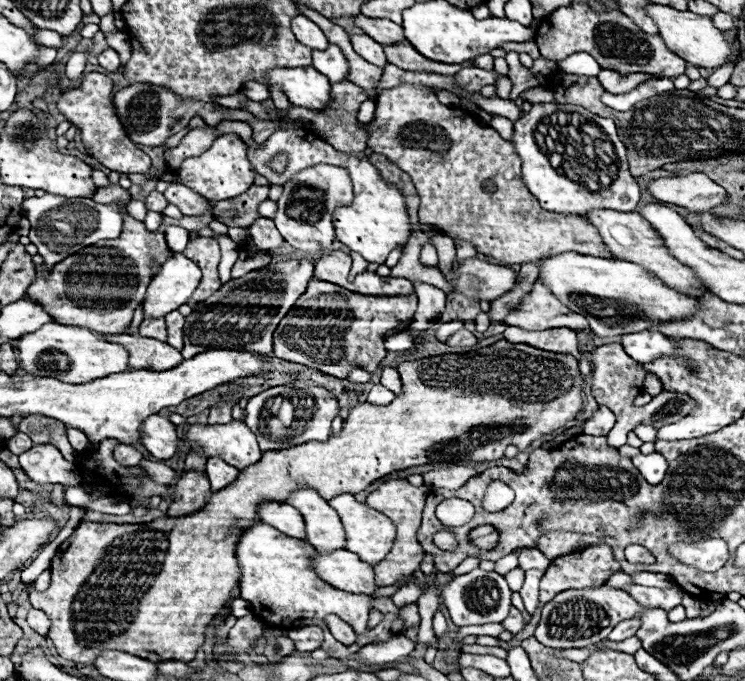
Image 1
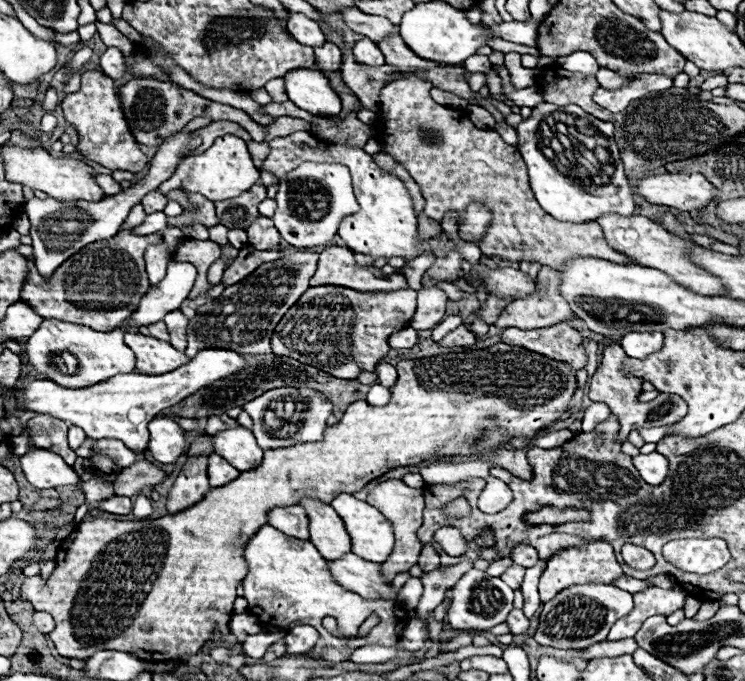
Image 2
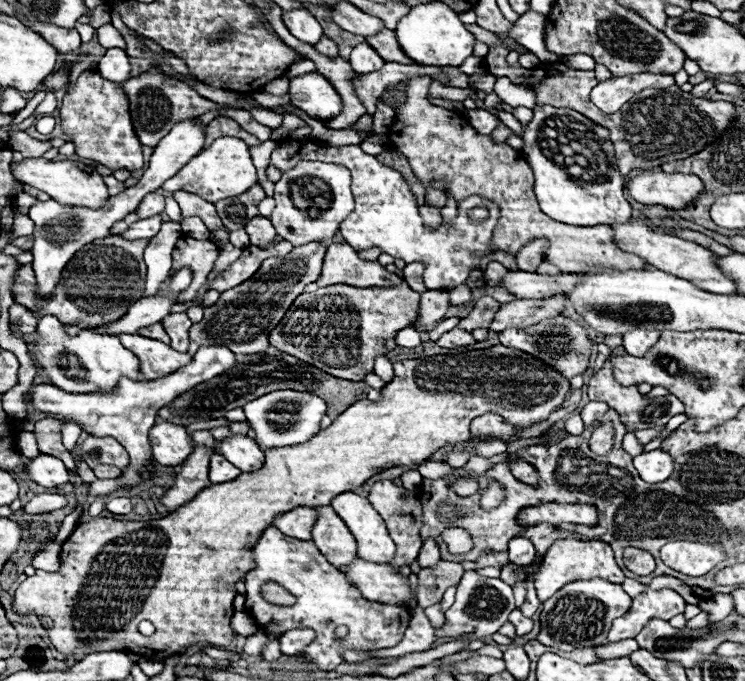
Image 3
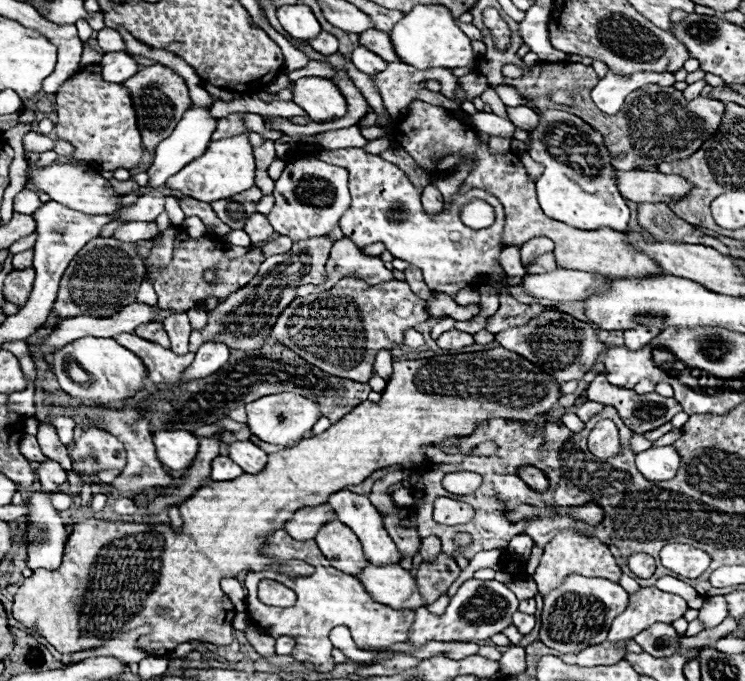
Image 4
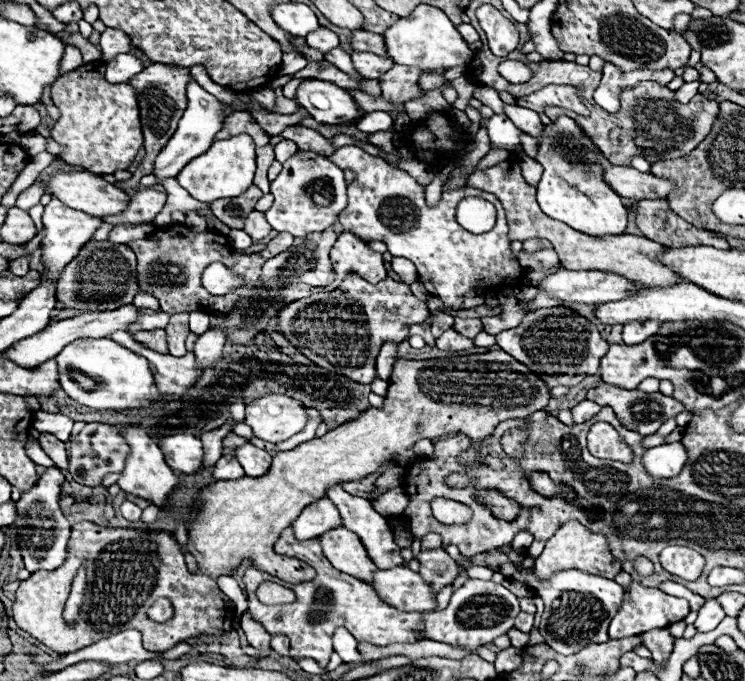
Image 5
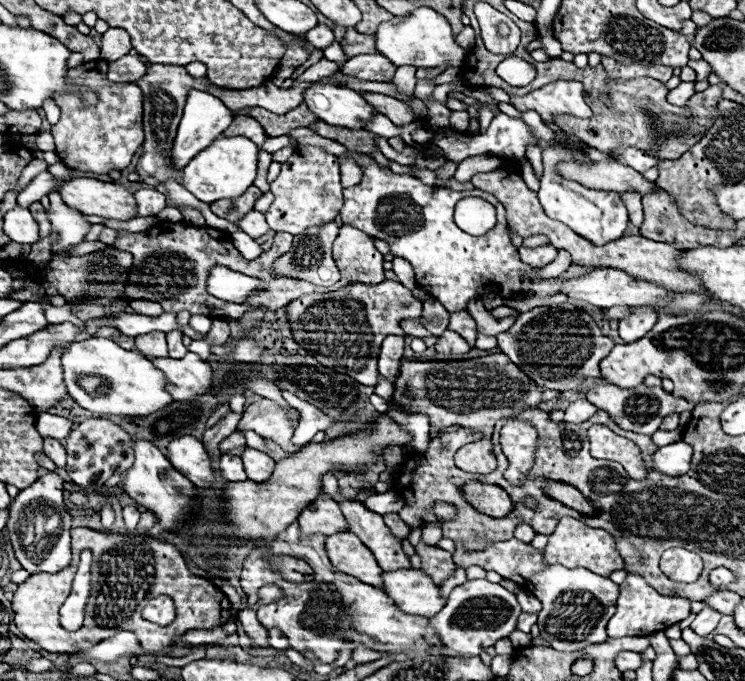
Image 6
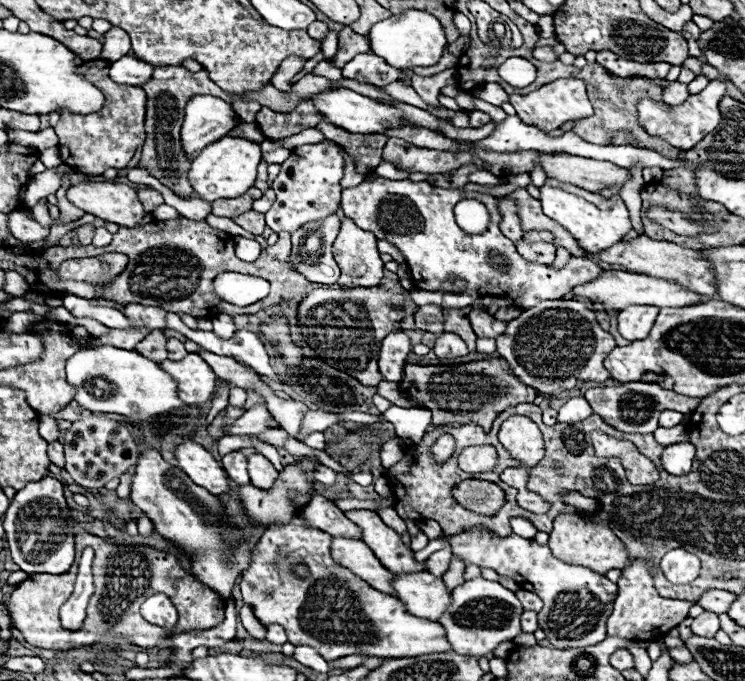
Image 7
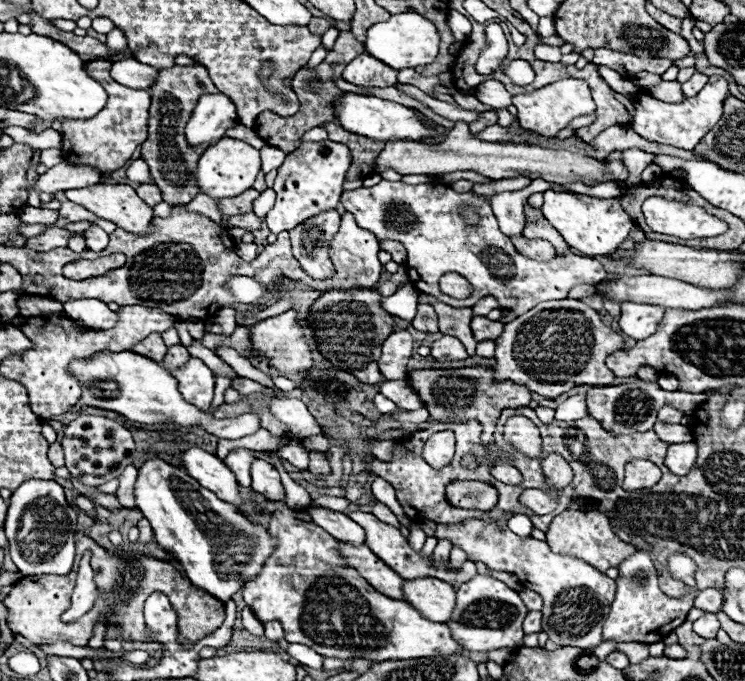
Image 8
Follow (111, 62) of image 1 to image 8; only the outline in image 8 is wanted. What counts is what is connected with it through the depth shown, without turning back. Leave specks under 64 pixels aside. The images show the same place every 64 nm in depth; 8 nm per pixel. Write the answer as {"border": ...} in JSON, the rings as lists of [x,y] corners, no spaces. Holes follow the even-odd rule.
{"border":[[[132,58],[132,60],[114,62],[110,74],[122,86],[128,86],[134,90],[150,90],[156,82],[158,70],[148,64],[140,64],[138,60]]]}

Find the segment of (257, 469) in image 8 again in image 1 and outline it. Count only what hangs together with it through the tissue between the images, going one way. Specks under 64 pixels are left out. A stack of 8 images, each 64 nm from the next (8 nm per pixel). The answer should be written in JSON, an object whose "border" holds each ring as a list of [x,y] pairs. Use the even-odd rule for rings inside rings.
{"border":[[[238,420],[220,426],[192,424],[186,432],[186,440],[192,450],[204,452],[206,458],[220,456],[238,470],[244,470],[262,458],[256,436],[244,422]]]}

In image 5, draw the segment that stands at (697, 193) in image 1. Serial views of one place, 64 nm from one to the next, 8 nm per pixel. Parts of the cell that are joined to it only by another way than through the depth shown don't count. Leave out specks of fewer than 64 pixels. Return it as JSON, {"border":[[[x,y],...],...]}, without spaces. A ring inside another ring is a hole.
{"border":[[[610,164],[604,168],[602,178],[622,198],[634,198],[634,200],[650,198],[650,200],[654,200],[654,198],[668,196],[668,192],[672,190],[672,182],[660,180],[652,174],[638,172],[636,168],[628,168],[628,166]]]}

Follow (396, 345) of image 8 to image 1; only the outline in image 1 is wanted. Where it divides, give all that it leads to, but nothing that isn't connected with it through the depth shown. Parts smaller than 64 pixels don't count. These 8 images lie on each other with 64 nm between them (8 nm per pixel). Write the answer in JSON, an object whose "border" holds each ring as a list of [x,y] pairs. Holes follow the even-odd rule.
{"border":[[[392,366],[382,368],[382,380],[380,380],[380,384],[382,384],[382,386],[386,386],[388,390],[392,390],[394,394],[400,394],[402,384],[400,384],[398,370],[396,370],[396,368],[392,368]]]}

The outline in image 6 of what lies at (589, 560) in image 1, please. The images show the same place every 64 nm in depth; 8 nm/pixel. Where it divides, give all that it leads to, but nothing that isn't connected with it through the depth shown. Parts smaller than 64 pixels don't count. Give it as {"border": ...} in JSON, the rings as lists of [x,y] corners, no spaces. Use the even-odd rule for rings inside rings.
{"border":[[[564,516],[558,520],[556,530],[550,534],[550,540],[546,544],[546,564],[566,564],[568,568],[588,568],[590,572],[596,572],[600,576],[610,576],[614,570],[624,568],[624,558],[616,550],[614,536],[602,528],[590,528],[582,524],[576,518]]]}

